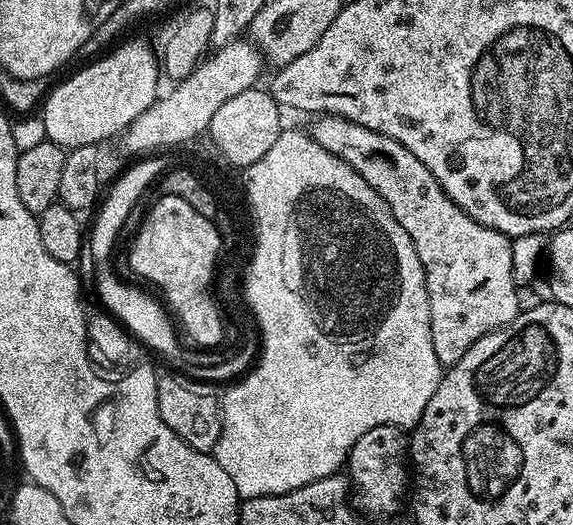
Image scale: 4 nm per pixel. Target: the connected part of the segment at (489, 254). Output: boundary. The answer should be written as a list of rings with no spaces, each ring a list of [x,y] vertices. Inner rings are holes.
[[[319,115],[312,121],[315,122],[309,128],[311,138],[325,147],[325,151],[349,163],[349,167],[353,167],[353,171],[357,171],[357,175],[361,175],[361,179],[365,179],[365,183],[369,183],[369,187],[381,195],[397,223],[405,227],[417,251],[417,259],[421,259],[421,267],[425,271],[425,287],[429,295],[429,332],[433,335],[433,352],[437,354],[440,365],[455,365],[457,359],[461,359],[461,355],[465,355],[465,351],[477,343],[477,339],[505,327],[521,312],[519,293],[515,290],[517,282],[513,271],[512,238],[506,237],[501,231],[485,227],[461,211],[461,207],[457,207],[457,203],[445,195],[437,179],[433,179],[429,167],[425,167],[425,163],[421,163],[413,151],[401,147],[401,143],[369,131],[369,127],[361,127],[344,117]]]

